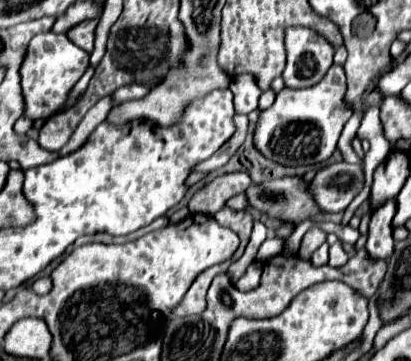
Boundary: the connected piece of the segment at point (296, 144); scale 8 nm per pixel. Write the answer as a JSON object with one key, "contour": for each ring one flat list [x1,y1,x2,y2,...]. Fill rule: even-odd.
{"contour":[[333,63,327,75,313,87,291,89,283,87,275,103,265,109,257,121,255,147,279,165,315,165,325,163,337,149,337,139,343,125,353,115,353,105,345,99,345,73,343,65]]}

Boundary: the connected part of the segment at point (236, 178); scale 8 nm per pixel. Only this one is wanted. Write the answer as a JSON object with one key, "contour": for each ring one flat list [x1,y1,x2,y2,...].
{"contour":[[229,173,215,177,211,183,207,183,201,191,193,195,193,199,189,201,189,211,215,215,227,203,227,199,243,193,251,183,253,181,249,173]]}

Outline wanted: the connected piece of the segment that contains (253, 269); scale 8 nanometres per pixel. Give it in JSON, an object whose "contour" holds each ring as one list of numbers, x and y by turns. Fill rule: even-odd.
{"contour":[[253,262,243,273,241,279,235,281,235,287,242,292,251,291,258,287,262,274,262,265,258,262]]}

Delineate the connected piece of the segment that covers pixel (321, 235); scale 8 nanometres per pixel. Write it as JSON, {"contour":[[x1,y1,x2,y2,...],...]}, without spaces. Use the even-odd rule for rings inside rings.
{"contour":[[311,227,305,235,303,235,303,241,301,241,301,247,299,247,299,255,303,255,303,259,309,259,311,253,325,241,325,231,321,231,319,227]]}

